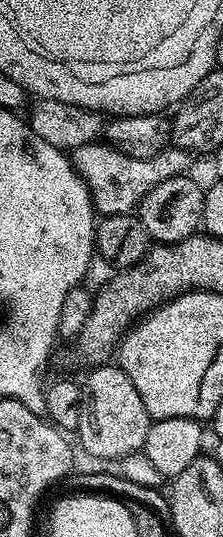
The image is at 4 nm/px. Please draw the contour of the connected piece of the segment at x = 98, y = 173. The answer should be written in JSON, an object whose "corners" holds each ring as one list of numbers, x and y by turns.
{"corners":[[106,141,85,143,72,153,74,169,86,182,95,212,102,217,131,214,141,204,145,195,156,185,160,185,160,181,187,174,191,170,190,159,192,159,191,152,173,145,151,159,128,157]]}

